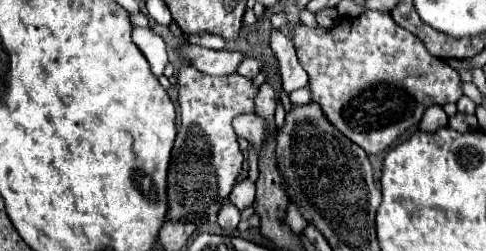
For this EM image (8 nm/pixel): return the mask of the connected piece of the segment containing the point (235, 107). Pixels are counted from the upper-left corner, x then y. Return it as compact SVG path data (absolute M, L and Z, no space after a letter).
M181 67L179 71L179 113L181 113L181 127L177 131L177 139L171 151L169 175L167 175L167 221L181 221L181 223L195 223L201 227L207 221L217 221L217 215L227 201L235 179L243 165L243 153L237 145L237 135L231 127L231 121L239 113L253 113L253 97L257 95L257 87L253 87L251 79L241 75L229 77L211 77L195 71L195 67Z

